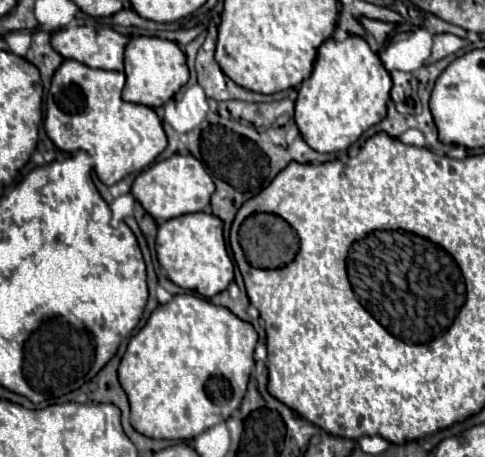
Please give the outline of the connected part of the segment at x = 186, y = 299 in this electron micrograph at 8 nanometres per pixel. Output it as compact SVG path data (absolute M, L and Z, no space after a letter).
M178 294L174 296L168 304L160 304L148 318L146 326L134 334L128 342L128 348L126 348L126 354L122 356L122 362L120 362L120 368L118 368L118 378L120 378L120 384L124 388L124 392L128 394L128 400L130 400L130 408L132 408L132 414L130 414L130 422L132 426L140 432L140 434L146 434L150 438L168 438L168 440L186 440L186 438L194 438L198 434L202 434L202 430L208 430L210 426L216 426L220 422L224 422L242 402L242 396L246 392L246 384L248 384L248 378L250 378L250 372L254 368L254 348L256 348L256 342L258 342L258 334L254 330L254 326L246 320L240 320L236 314L232 314L228 308L224 306L216 306L212 304L210 300L202 298L202 296L194 296L194 294Z

